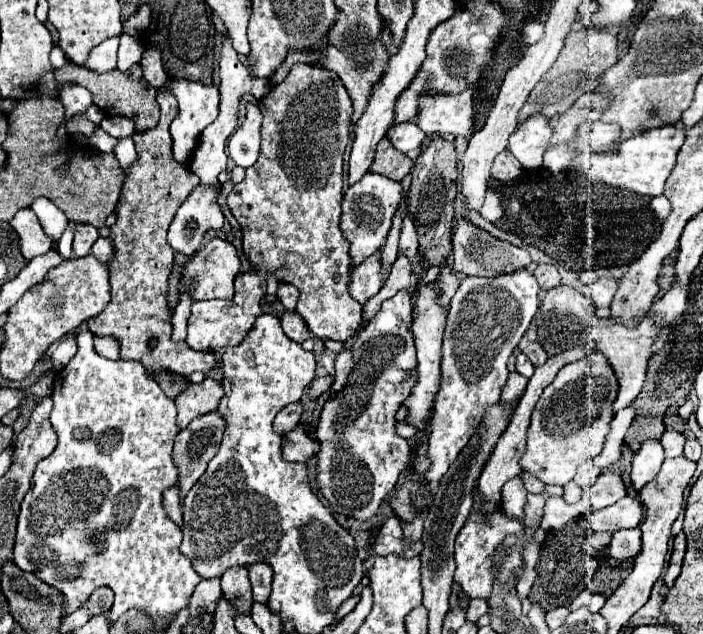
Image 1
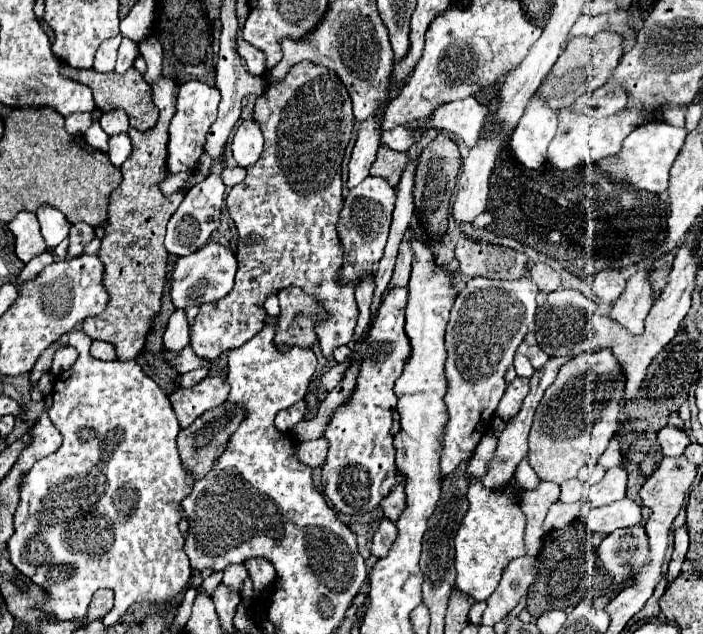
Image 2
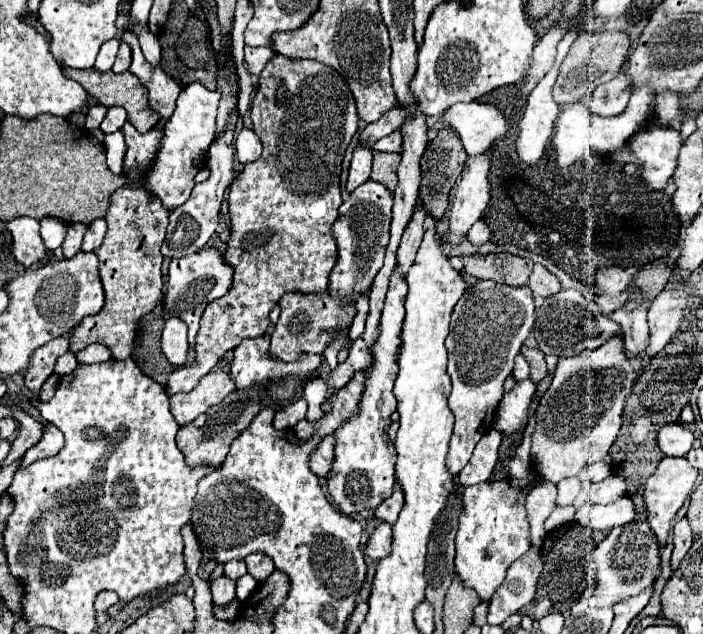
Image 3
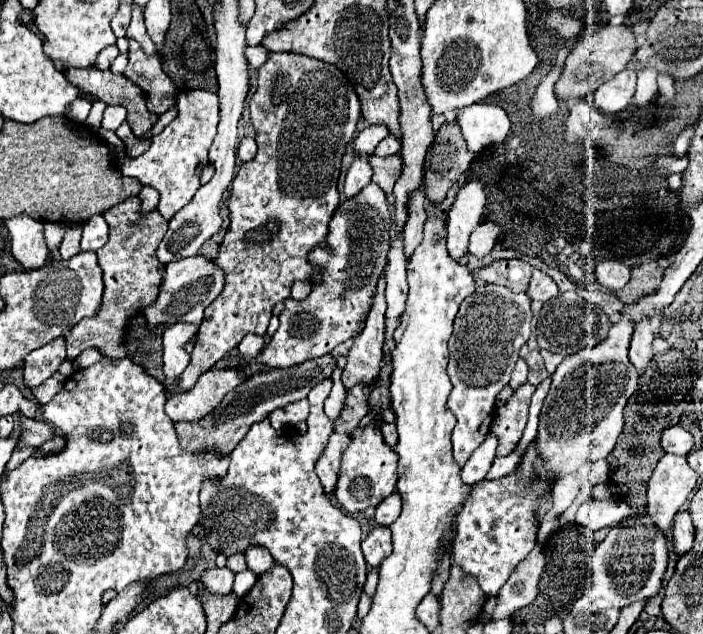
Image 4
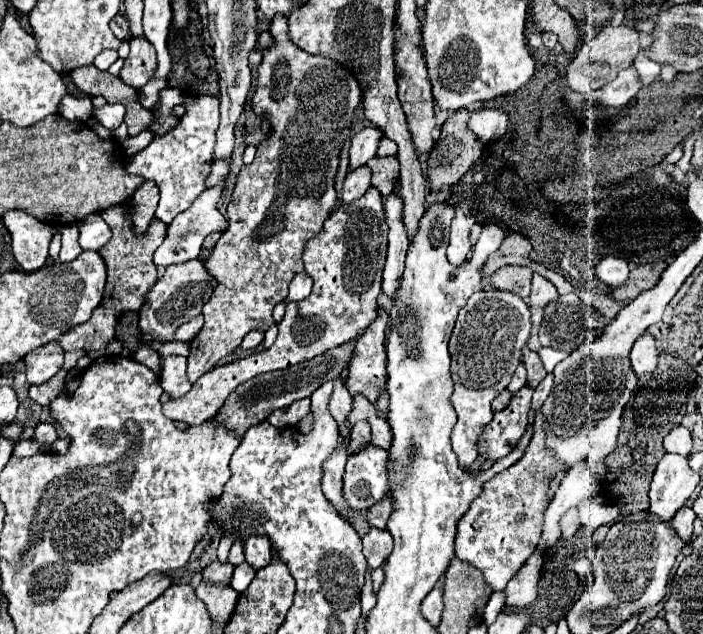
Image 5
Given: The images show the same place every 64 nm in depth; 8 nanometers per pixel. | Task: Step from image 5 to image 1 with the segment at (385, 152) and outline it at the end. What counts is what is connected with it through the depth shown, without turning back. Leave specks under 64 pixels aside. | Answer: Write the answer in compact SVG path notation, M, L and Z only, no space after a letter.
M396 124L386 132L386 138L392 142L392 146L400 152L412 152L416 148L420 148L422 140L426 138L426 134L416 126L416 124Z

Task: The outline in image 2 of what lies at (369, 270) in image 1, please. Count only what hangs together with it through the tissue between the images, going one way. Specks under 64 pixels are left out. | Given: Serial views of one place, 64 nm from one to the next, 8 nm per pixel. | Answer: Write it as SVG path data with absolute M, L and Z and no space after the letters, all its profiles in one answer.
M366 276L358 286L356 286L356 302L358 302L358 308L360 308L360 320L358 320L358 326L354 330L354 338L358 340L368 322L370 322L370 302L372 302L372 294L374 294L374 278L372 276Z

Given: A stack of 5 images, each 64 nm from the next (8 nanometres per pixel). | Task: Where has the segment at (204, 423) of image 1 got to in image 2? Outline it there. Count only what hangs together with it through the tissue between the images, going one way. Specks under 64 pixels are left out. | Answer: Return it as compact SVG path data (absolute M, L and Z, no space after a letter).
M226 400L224 404L206 410L188 428L180 430L176 442L178 442L178 450L180 450L180 458L182 458L184 468L188 468L192 474L196 474L196 478L202 478L204 474L208 474L210 468L216 464L218 456L226 450L230 436L234 434L234 430L238 428L238 424L244 418L246 418L246 410L242 406L236 406Z

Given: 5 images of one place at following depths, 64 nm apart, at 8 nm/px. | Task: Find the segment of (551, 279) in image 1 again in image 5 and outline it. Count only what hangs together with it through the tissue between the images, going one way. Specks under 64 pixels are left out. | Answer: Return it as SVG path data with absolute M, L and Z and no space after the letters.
M534 274L534 278L532 278L532 292L530 292L526 304L530 308L546 308L546 304L556 300L556 298L558 298L558 292L556 292L554 284L550 284L540 274Z

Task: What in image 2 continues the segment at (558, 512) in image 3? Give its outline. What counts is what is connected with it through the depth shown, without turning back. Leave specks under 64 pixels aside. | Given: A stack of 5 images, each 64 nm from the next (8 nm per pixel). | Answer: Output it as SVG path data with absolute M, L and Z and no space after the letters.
M556 502L550 506L550 512L544 520L544 530L556 530L556 528L564 528L568 522L572 522L578 512L580 512L582 504L580 502L574 502L574 504L562 504L562 502Z

